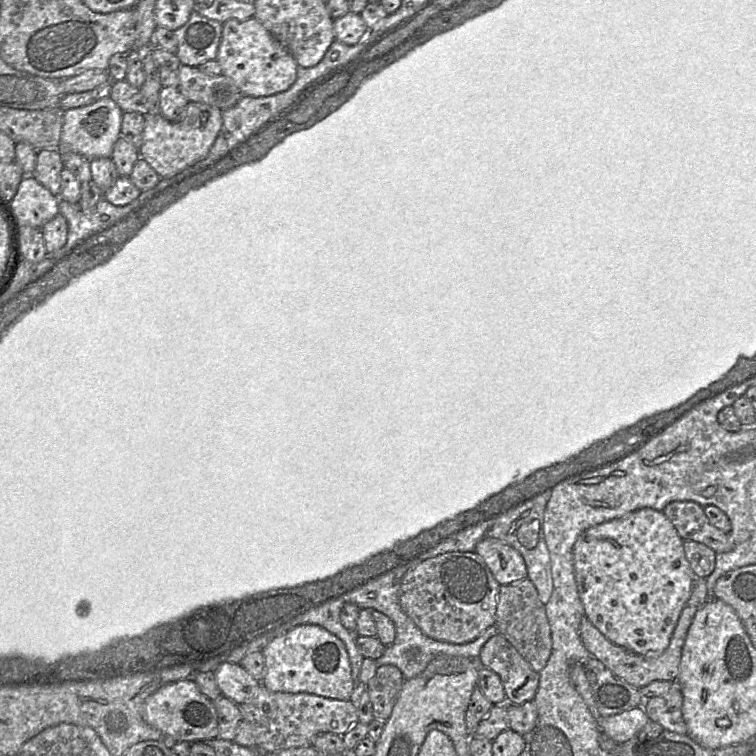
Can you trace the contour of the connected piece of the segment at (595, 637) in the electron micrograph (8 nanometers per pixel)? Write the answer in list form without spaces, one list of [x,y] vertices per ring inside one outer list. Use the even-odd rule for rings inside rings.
[[[694,578],[691,585],[690,598],[680,614],[677,625],[670,639],[670,643],[667,649],[660,654],[639,655],[613,644],[586,618],[586,616],[583,617],[580,623],[580,637],[591,656],[601,661],[614,675],[637,689],[641,689],[655,680],[677,682],[682,649],[686,640],[687,632],[696,612],[707,601],[708,590],[706,579]]]

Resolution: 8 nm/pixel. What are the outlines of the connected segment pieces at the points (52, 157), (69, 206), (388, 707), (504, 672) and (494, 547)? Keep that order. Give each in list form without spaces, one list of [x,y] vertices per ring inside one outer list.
[[[58,149],[37,151],[36,167],[33,171],[33,176],[57,197],[60,196],[61,192],[61,171],[63,168],[64,164]]]
[[[59,199],[59,213],[64,216],[68,224],[68,235],[66,244],[54,253],[51,258],[59,259],[62,257],[74,243],[107,224],[108,216],[99,216],[96,206],[88,211],[83,211],[79,203],[70,203]]]
[[[396,666],[377,667],[374,677],[365,685],[375,720],[386,722],[389,719],[404,681],[401,671]]]
[[[501,635],[492,636],[479,654],[482,667],[495,672],[502,682],[506,703],[520,705],[533,701],[538,686],[539,673]]]
[[[497,539],[478,542],[474,553],[483,560],[500,586],[517,583],[527,577],[526,565],[519,552]]]

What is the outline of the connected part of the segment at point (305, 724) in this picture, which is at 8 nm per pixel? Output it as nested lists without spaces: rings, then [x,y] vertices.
[[[261,685],[256,693],[256,695],[245,704],[238,704],[241,707],[241,712],[243,716],[243,721],[247,721],[251,724],[253,728],[253,736],[255,741],[255,747],[263,752],[273,752],[282,749],[302,747],[311,745],[312,739],[319,733],[333,733],[336,735],[343,736],[354,724],[358,723],[358,713],[357,708],[352,700],[342,701],[337,699],[326,698],[323,696],[310,694],[310,693],[285,693],[285,692],[273,692],[266,689]]]

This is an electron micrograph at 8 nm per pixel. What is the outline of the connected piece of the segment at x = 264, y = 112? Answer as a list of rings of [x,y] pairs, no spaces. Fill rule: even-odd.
[[[366,33],[356,44],[353,45],[332,42],[326,56],[323,58],[322,62],[316,68],[313,69],[313,67],[304,68],[298,66],[298,70],[297,70],[298,77],[287,90],[270,96],[259,96],[259,97],[242,96],[240,100],[233,107],[221,112],[222,126],[208,154],[198,162],[186,167],[181,172],[179,172],[182,173],[182,178],[184,178],[185,176],[193,172],[200,170],[203,167],[205,168],[206,166],[208,166],[210,163],[212,163],[214,160],[216,160],[218,157],[220,157],[222,154],[228,151],[235,144],[247,138],[250,134],[252,134],[255,130],[257,130],[262,125],[264,125],[270,119],[278,116],[280,113],[282,113],[292,104],[294,104],[297,101],[297,99],[308,89],[308,87],[314,80],[321,77],[322,75],[324,75],[326,72],[333,69],[334,67],[347,62],[347,60],[343,60],[343,59],[337,59],[336,61],[329,59],[329,57],[331,57],[332,54],[333,54],[332,56],[337,56],[337,52],[333,53],[332,48],[337,47],[336,50],[339,50],[341,52],[356,52],[356,51],[359,52],[366,45],[366,42],[367,42]]]

